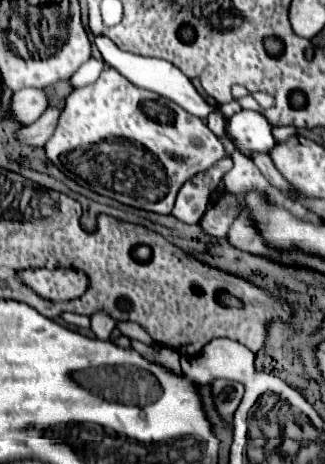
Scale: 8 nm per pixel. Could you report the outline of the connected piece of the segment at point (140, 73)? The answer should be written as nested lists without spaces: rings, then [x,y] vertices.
[[[94,37],[94,43],[98,45],[104,61],[110,67],[118,69],[130,83],[134,83],[134,85],[138,85],[142,89],[154,91],[154,93],[158,93],[158,95],[162,95],[162,97],[178,103],[182,109],[190,111],[192,115],[196,115],[200,119],[206,119],[210,115],[210,105],[206,105],[206,101],[200,97],[200,93],[190,83],[190,79],[178,67],[174,67],[172,63],[168,63],[164,59],[150,59],[150,57],[142,57],[142,55],[130,55],[130,53],[118,49],[114,43],[110,43],[108,37]]]

